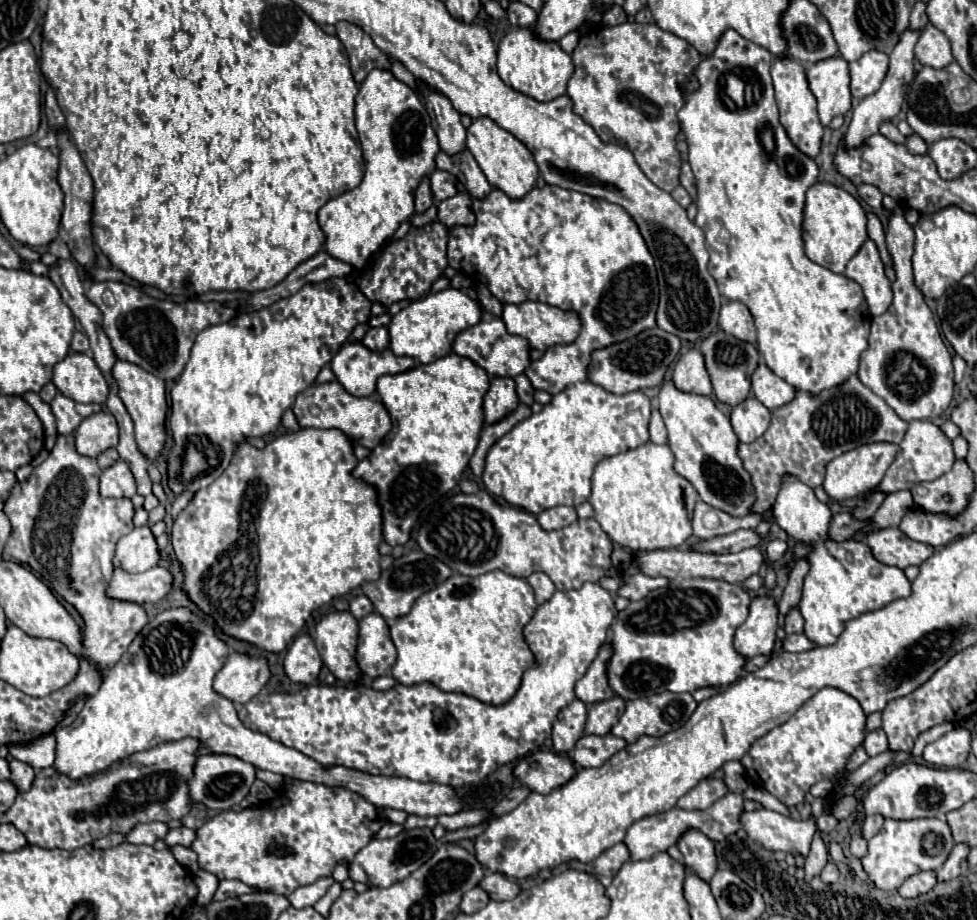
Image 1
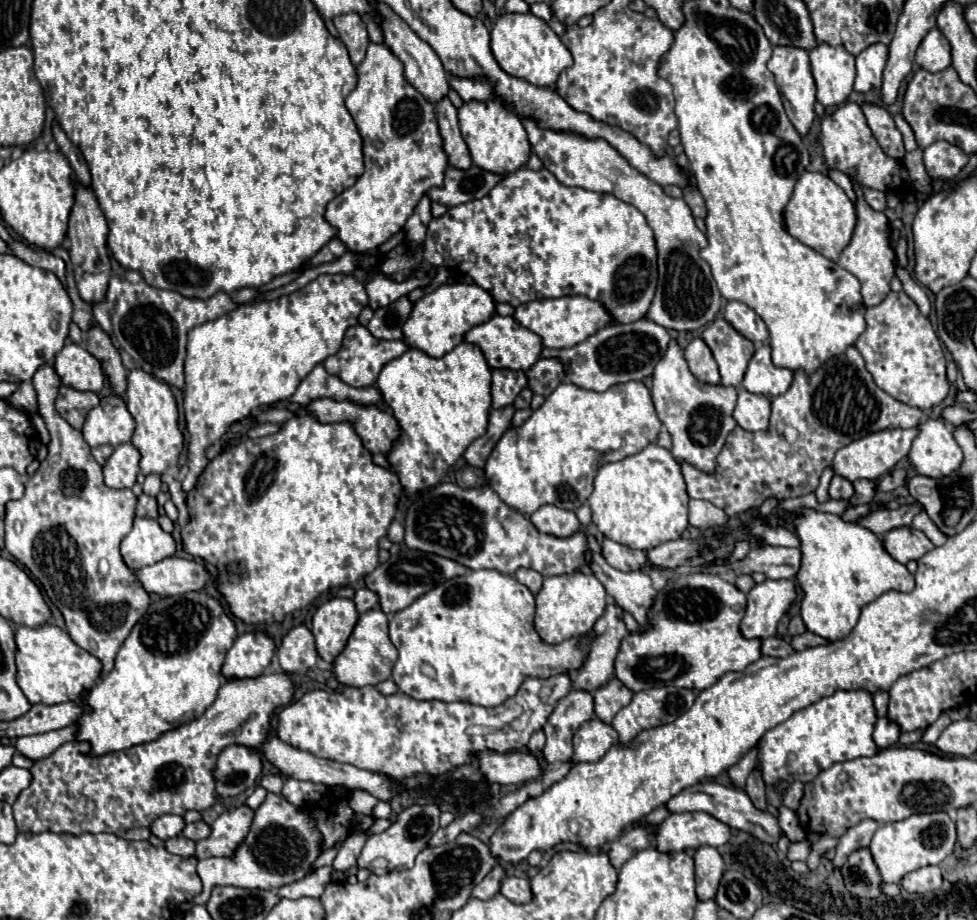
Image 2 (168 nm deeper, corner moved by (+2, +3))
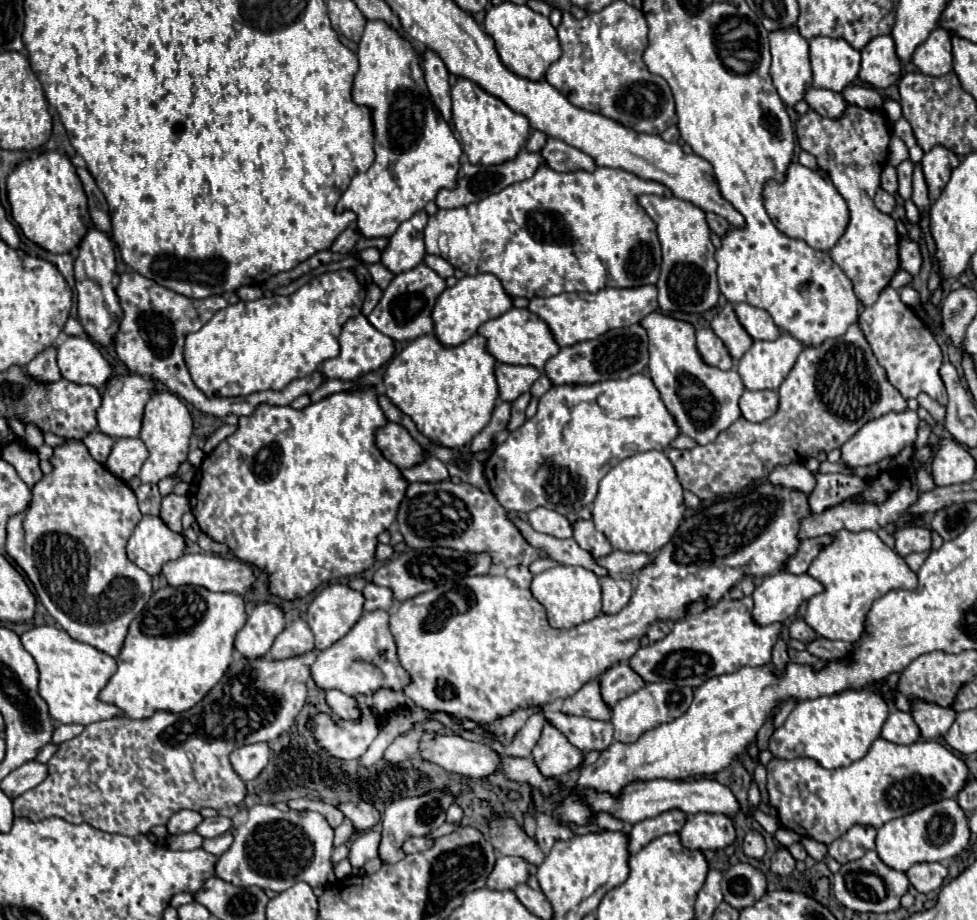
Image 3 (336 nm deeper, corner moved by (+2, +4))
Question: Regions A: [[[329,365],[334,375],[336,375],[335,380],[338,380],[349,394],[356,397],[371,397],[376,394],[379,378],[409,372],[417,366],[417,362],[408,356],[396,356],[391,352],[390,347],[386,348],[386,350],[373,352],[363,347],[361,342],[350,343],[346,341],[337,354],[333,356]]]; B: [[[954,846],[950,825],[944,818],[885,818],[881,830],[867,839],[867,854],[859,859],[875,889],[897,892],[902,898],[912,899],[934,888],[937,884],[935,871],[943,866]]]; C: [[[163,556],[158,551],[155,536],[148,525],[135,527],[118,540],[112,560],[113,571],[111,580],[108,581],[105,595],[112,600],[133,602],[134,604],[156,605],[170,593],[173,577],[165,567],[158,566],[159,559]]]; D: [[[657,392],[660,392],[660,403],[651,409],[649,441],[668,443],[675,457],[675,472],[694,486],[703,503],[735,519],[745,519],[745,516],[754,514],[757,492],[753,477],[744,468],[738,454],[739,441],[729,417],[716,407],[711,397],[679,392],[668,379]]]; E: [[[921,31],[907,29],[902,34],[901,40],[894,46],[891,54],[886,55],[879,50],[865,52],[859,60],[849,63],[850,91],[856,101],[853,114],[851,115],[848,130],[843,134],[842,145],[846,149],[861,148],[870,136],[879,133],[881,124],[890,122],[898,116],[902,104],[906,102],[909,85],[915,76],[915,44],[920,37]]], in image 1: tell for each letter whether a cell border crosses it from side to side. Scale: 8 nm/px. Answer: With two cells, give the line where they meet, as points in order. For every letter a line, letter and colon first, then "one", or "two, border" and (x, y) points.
A: one
B: two, border (934, 871), (923, 870), (913, 873), (896, 891)
C: two, border (157, 565), (135, 573), (130, 573), (119, 567), (113, 567)
D: two, border (657, 404), (665, 427), (667, 442)
E: two, border (889, 55), (888, 68), (879, 87), (856, 102)

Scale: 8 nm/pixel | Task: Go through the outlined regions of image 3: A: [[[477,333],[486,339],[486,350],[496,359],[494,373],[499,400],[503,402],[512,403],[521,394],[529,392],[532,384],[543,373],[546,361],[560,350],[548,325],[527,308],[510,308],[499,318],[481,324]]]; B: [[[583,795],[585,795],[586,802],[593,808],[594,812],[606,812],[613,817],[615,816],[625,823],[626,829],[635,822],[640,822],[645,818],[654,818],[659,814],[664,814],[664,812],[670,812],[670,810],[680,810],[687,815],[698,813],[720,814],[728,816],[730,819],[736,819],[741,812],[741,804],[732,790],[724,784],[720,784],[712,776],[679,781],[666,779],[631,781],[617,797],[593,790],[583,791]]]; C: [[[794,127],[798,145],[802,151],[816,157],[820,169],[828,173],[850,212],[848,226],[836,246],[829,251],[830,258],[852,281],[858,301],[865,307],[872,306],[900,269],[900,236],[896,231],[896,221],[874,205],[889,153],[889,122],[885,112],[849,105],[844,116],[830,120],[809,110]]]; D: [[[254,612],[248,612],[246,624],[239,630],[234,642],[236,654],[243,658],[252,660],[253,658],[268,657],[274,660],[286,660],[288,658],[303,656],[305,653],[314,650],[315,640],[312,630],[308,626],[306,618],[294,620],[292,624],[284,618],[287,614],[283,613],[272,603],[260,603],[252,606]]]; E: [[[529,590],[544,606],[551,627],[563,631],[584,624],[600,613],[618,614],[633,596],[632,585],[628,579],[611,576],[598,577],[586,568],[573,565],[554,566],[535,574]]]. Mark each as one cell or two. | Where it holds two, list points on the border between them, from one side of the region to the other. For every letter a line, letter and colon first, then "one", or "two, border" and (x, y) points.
A: two, border (496, 361), (532, 365), (540, 373)
B: one
C: one
D: two, border (286, 623), (268, 650), (268, 656)
E: two, border (599, 577), (600, 595), (602, 612)

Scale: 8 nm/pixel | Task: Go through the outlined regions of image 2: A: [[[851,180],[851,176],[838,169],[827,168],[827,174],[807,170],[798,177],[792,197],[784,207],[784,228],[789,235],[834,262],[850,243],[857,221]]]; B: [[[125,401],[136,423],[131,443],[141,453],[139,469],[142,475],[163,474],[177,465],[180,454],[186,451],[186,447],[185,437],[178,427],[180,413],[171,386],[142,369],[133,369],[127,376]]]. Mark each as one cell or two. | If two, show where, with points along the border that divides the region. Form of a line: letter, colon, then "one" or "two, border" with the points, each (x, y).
A: two, border (826, 174), (839, 187), (852, 200)
B: one

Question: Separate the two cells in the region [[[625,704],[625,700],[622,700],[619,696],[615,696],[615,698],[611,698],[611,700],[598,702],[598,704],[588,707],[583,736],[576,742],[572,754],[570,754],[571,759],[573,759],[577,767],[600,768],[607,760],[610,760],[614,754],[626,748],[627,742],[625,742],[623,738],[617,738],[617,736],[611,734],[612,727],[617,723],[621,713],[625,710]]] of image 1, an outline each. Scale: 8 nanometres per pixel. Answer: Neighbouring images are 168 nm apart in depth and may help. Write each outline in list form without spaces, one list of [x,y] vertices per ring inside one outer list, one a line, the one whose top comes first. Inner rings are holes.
[[[615,696],[611,700],[589,706],[583,735],[604,736],[611,733],[612,727],[625,710],[625,704],[625,700]]]
[[[608,733],[604,736],[583,735],[570,754],[577,767],[600,768],[610,760],[614,754],[626,748],[627,742]]]

